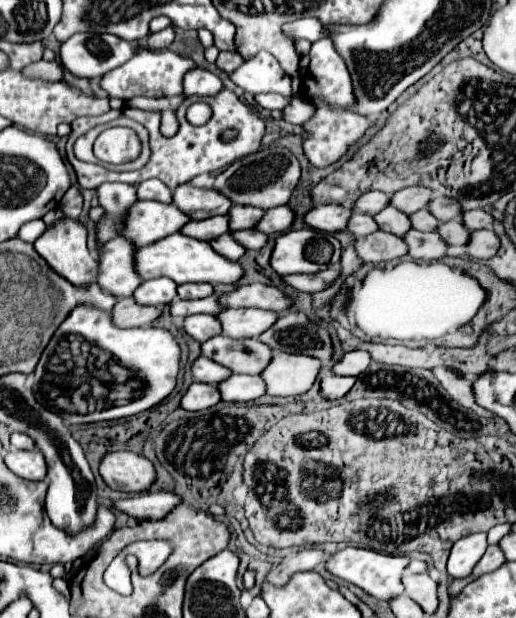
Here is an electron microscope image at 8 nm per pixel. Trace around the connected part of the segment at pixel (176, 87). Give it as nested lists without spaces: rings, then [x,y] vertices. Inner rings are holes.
[[[143,46],[135,48],[135,54],[125,64],[117,66],[115,70],[107,72],[99,86],[107,92],[109,98],[119,100],[131,100],[135,96],[147,96],[147,98],[169,98],[183,94],[183,78],[189,70],[197,68],[197,64],[191,58],[185,58],[171,50],[147,50]]]

